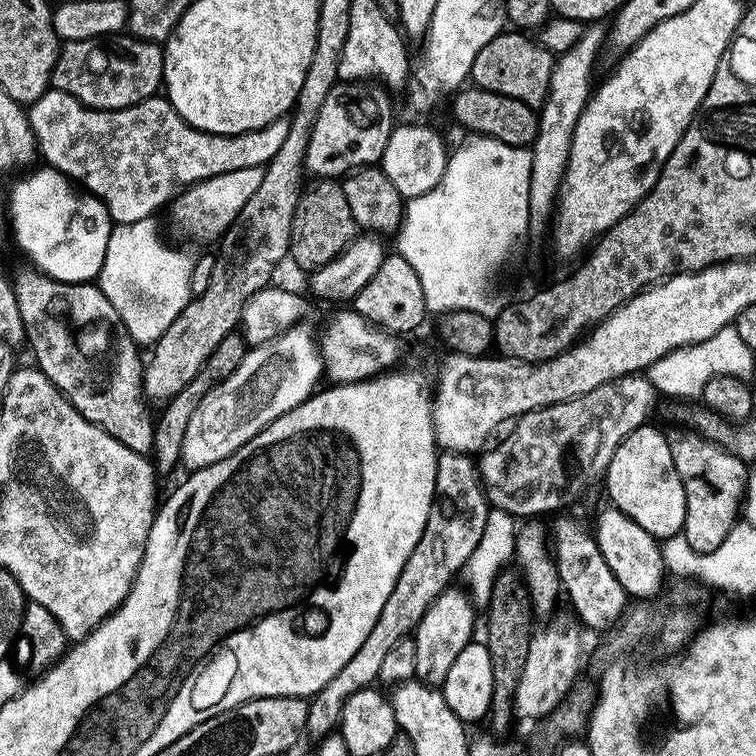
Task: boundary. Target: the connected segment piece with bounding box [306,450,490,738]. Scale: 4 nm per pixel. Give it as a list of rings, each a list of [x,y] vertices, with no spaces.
[[[441,451],[436,457],[436,495],[432,501],[432,509],[426,518],[426,526],[422,530],[422,538],[418,538],[418,546],[406,558],[406,566],[402,566],[402,574],[398,574],[398,582],[386,598],[386,606],[382,606],[382,614],[378,614],[378,622],[374,622],[374,630],[358,646],[354,658],[322,686],[322,690],[311,697],[308,703],[306,732],[310,737],[323,738],[337,731],[340,715],[344,712],[344,703],[364,688],[373,687],[379,681],[382,661],[387,652],[404,636],[415,633],[426,610],[432,605],[445,587],[453,583],[456,571],[463,569],[468,563],[470,554],[478,546],[482,534],[486,530],[486,518],[490,511],[488,497],[482,483],[477,461],[466,452]]]

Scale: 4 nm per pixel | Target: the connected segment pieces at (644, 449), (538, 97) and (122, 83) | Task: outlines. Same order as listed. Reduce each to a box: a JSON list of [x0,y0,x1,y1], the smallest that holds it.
[[606,426,686,538],[470,30,554,109],[51,40,164,112]]

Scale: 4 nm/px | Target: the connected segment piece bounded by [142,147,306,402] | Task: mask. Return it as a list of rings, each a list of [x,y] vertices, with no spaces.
[[[287,147],[278,150],[278,154],[264,168],[264,177],[258,190],[254,190],[253,196],[248,199],[246,206],[242,206],[236,220],[230,225],[227,232],[223,233],[222,239],[219,241],[221,244],[220,252],[218,251],[216,256],[217,268],[214,270],[214,274],[210,274],[210,283],[207,284],[206,290],[202,290],[200,296],[189,299],[182,314],[178,314],[178,318],[174,318],[174,322],[170,322],[170,326],[162,334],[162,338],[156,341],[151,349],[151,352],[153,351],[152,357],[149,360],[147,357],[146,367],[142,372],[143,394],[149,401],[167,402],[178,394],[178,390],[189,387],[195,381],[199,371],[202,370],[206,358],[210,358],[210,354],[214,354],[214,350],[218,350],[218,342],[222,342],[222,338],[231,336],[237,331],[240,315],[246,302],[250,298],[254,298],[254,294],[258,294],[273,283],[272,271],[288,256],[294,210],[302,195],[300,179],[306,176],[305,153],[297,151],[294,152]]]

